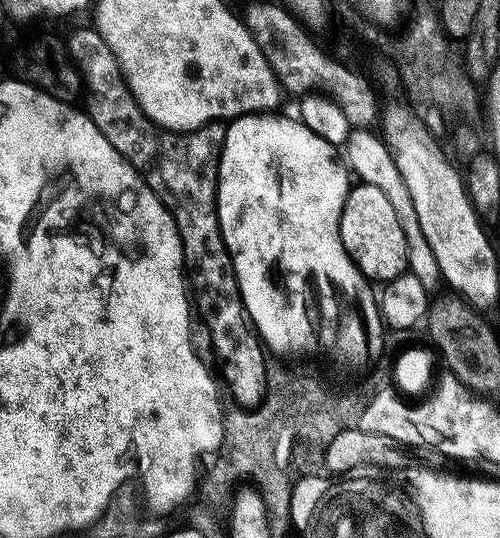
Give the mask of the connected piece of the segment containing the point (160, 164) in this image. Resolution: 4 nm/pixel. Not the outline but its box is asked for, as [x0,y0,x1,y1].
[69,28,269,407]

